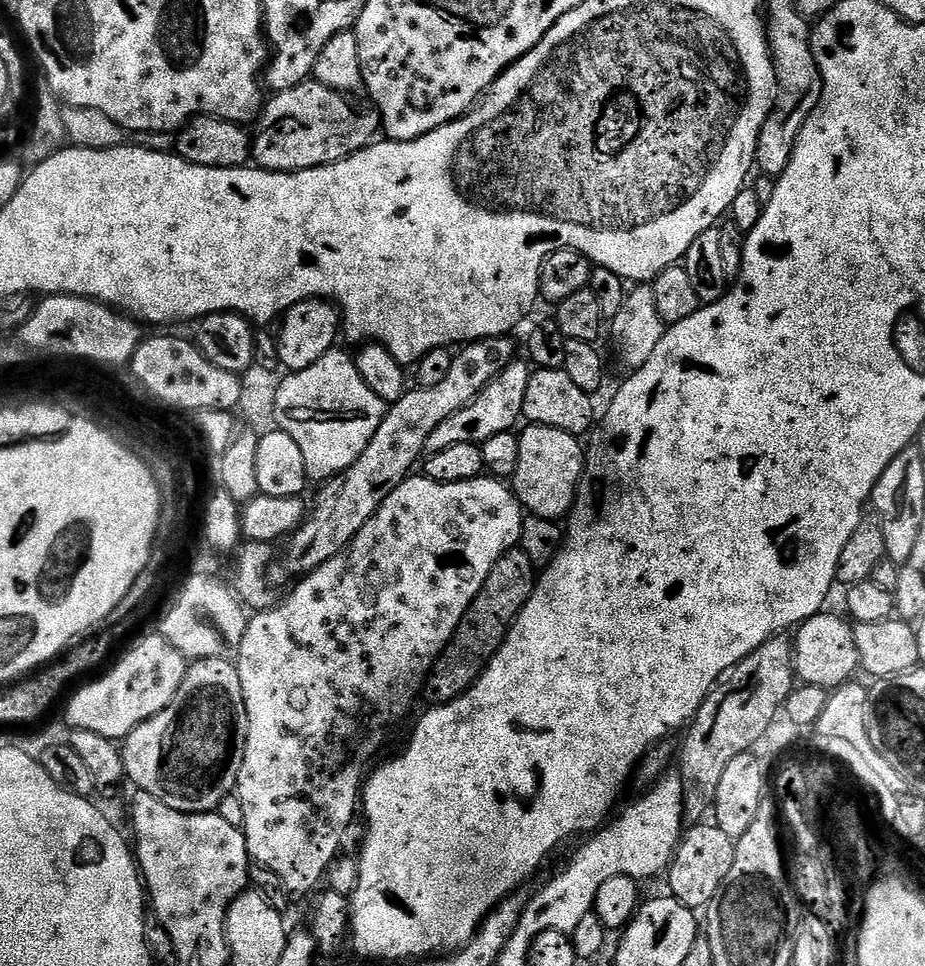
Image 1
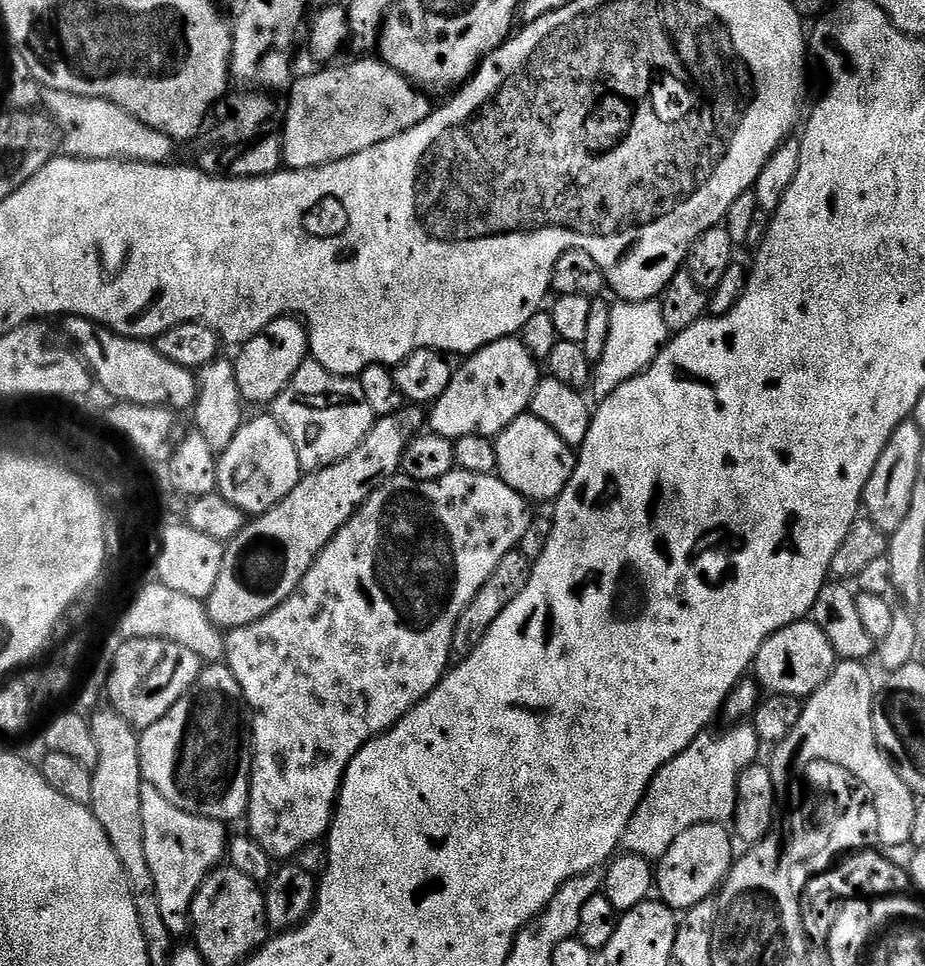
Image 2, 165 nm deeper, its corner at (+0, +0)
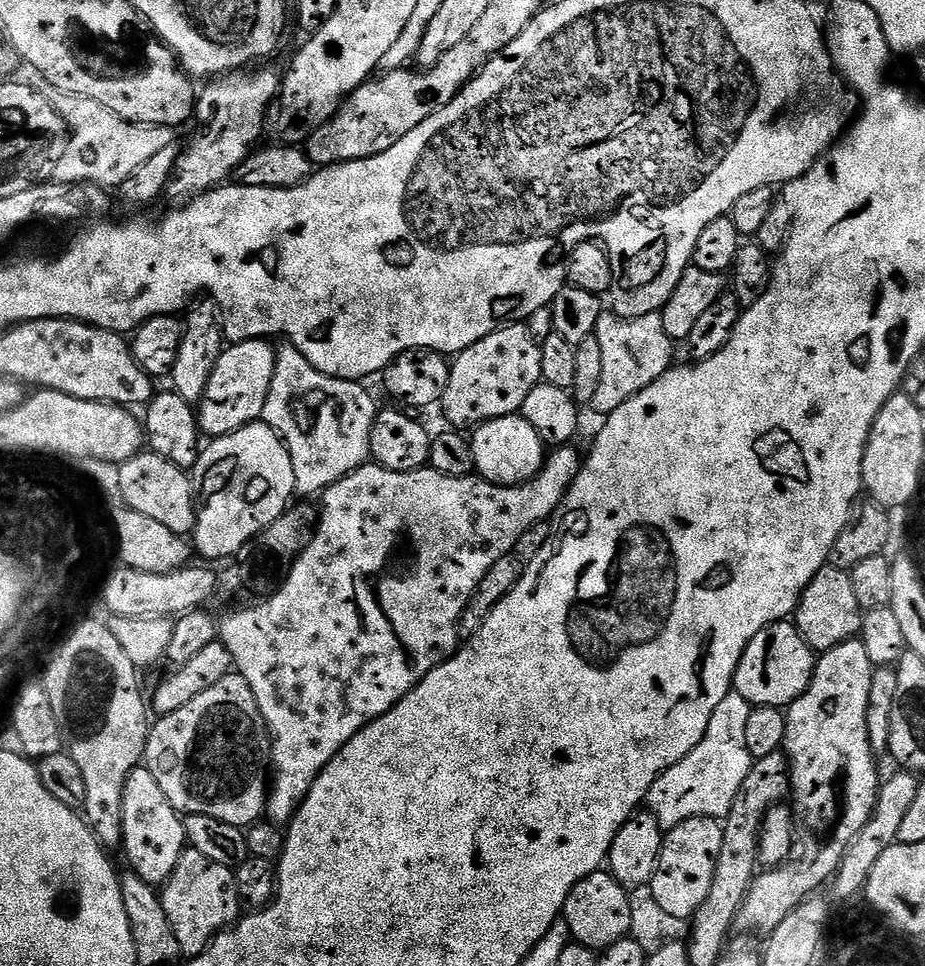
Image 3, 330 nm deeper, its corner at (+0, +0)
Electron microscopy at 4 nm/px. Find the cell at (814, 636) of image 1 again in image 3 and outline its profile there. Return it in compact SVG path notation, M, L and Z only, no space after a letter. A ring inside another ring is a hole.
M795 623L771 624L754 634L746 646L736 667L735 691L742 693L746 702L753 706L787 709L810 686L817 659L817 653L808 645Z

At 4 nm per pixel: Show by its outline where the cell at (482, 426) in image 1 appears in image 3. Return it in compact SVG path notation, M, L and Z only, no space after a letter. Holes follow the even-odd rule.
M512 322L482 338L482 342L474 342L474 346L462 350L451 361L450 382L442 409L453 429L472 430L494 418L517 415L522 402L526 402L526 394L530 394L541 380L540 345L532 337L527 323Z

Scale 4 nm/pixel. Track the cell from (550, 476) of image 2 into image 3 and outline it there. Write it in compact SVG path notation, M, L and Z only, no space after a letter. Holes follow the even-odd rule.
M519 414L486 421L471 433L470 439L476 467L475 475L479 479L490 481L491 484L500 484L503 488L514 488L517 484L524 484L527 480L534 479L544 468L546 459L544 439L538 434L538 430L534 430L534 426L530 426L530 422L526 422Z

